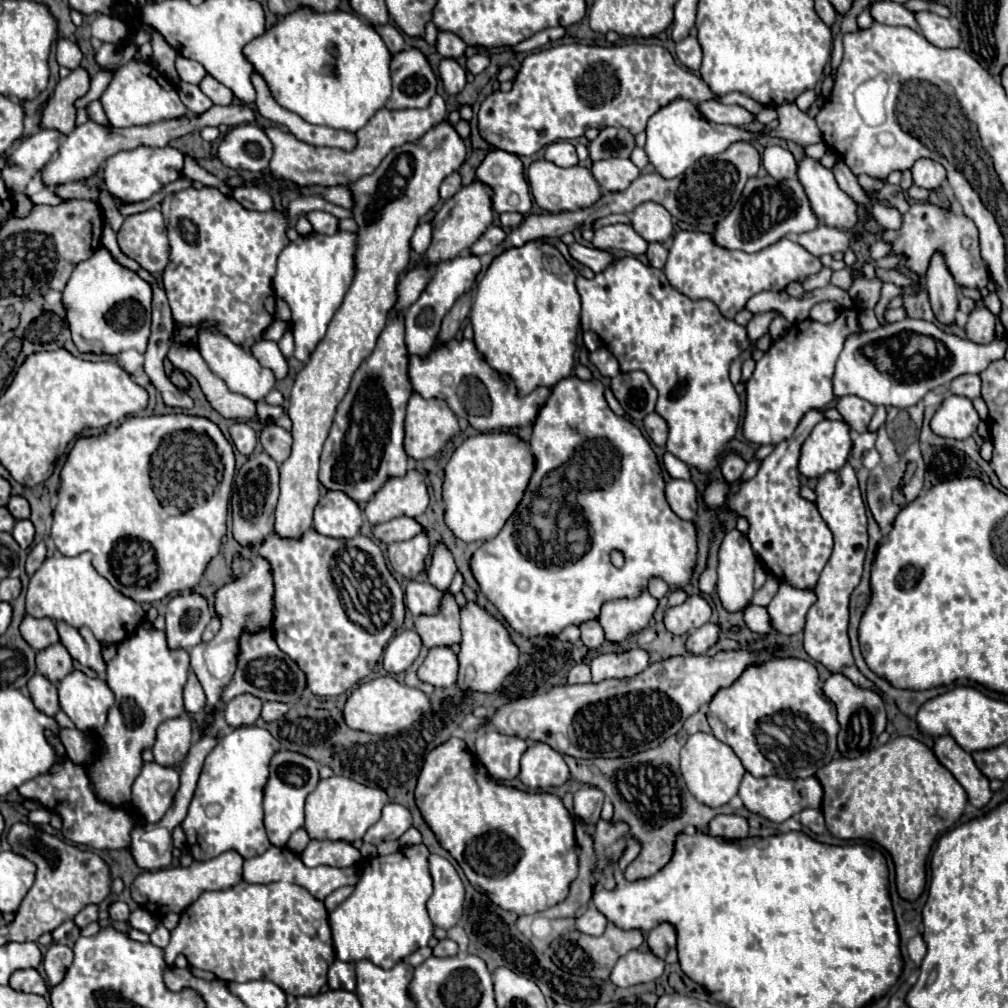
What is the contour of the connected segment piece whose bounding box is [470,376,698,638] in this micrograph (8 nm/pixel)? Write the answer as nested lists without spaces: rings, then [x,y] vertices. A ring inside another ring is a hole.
[[[576,376],[564,378],[560,380],[556,386],[552,386],[552,394],[546,400],[546,404],[542,406],[534,426],[532,426],[532,436],[530,436],[530,450],[534,456],[534,472],[532,478],[528,482],[528,488],[524,492],[522,502],[518,504],[516,512],[508,518],[508,522],[504,524],[504,528],[500,530],[500,534],[492,540],[482,542],[482,546],[472,554],[470,558],[470,570],[472,576],[476,578],[480,592],[496,606],[496,610],[502,614],[504,622],[518,634],[526,636],[526,638],[534,638],[534,636],[554,636],[560,634],[566,626],[572,624],[582,624],[588,620],[596,620],[600,614],[600,608],[604,602],[608,600],[618,600],[618,598],[636,598],[640,596],[640,590],[644,592],[648,586],[650,578],[662,578],[670,588],[684,588],[690,584],[692,580],[692,572],[696,568],[696,526],[692,522],[680,520],[672,508],[666,502],[664,496],[664,476],[662,476],[662,468],[658,464],[658,458],[652,450],[652,446],[648,444],[648,440],[642,436],[642,432],[626,418],[616,416],[606,398],[604,398],[604,384],[600,380],[580,380]],[[618,548],[624,552],[624,566],[616,568],[610,562],[610,552]]]

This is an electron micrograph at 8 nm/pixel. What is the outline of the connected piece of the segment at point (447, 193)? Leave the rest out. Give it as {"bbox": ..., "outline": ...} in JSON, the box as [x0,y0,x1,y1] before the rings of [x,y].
{"bbox":[440,172,460,200],"outline":[[[452,172],[450,176],[446,176],[444,178],[444,182],[442,182],[442,186],[440,186],[440,198],[442,200],[446,200],[446,198],[450,198],[450,196],[454,196],[458,190],[460,190],[460,174],[458,172]]]}

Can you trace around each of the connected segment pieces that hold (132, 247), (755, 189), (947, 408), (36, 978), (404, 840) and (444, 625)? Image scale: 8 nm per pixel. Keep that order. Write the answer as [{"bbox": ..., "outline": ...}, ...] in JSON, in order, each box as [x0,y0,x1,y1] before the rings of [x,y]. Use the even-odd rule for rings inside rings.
[{"bbox":[118,208,168,274],"outline":[[[152,208],[140,214],[126,216],[118,244],[126,256],[136,260],[150,274],[160,274],[168,264],[168,236],[162,212]]]},{"bbox":[714,176,818,252],"outline":[[[772,176],[750,178],[746,182],[744,194],[734,206],[734,210],[716,226],[714,240],[730,250],[758,252],[788,234],[802,234],[818,226],[818,218],[814,216],[810,202],[804,194],[804,188],[798,180],[776,182]]]},{"bbox":[932,394,978,440],"outline":[[[950,394],[940,410],[932,418],[932,430],[944,438],[954,438],[954,440],[964,440],[972,436],[978,428],[978,412],[974,410],[972,402],[964,396]]]},{"bbox":[8,968,48,996],"outline":[[[26,968],[26,970],[16,970],[10,976],[8,982],[12,988],[16,988],[18,992],[32,992],[32,994],[40,994],[44,996],[48,992],[48,986],[44,982],[44,978],[38,974],[38,970],[34,968]]]},{"bbox":[400,826,422,846],"outline":[[[412,826],[408,828],[408,832],[404,832],[404,836],[400,836],[400,846],[412,846],[412,844],[420,844],[422,842],[422,834]]]},{"bbox":[416,596,460,648],"outline":[[[452,596],[444,598],[442,610],[436,616],[418,616],[416,632],[420,634],[426,648],[436,646],[454,646],[460,644],[460,610]]]}]

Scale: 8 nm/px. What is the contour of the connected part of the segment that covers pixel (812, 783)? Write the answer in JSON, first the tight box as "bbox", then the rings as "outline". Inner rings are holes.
{"bbox":[738,772,822,824],"outline":[[[746,772],[738,794],[750,812],[754,812],[770,822],[776,822],[776,824],[788,820],[794,814],[800,814],[804,808],[820,808],[820,804],[822,804],[822,788],[814,776],[804,778],[804,780],[802,778],[796,778],[796,780],[778,778],[778,776],[756,778],[756,776]]]}

